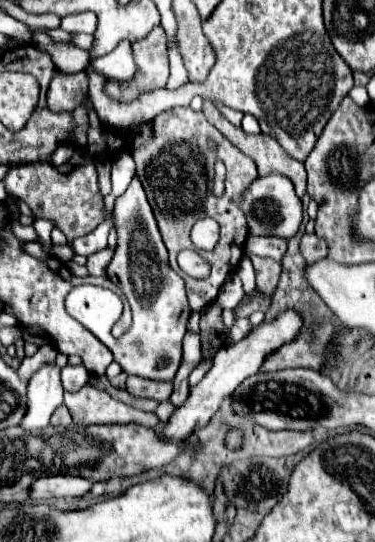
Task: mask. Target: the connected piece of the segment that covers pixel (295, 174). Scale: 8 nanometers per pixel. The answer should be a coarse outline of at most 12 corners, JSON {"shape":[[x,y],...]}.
{"shape":[[204,100],[204,116],[248,158],[258,176],[280,172],[300,198],[304,164],[284,152],[276,138],[244,134]]}

